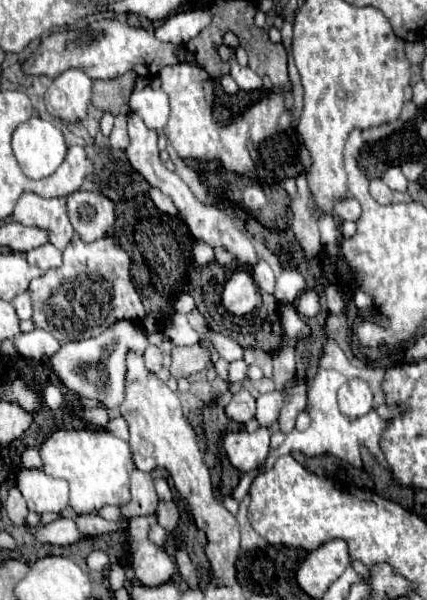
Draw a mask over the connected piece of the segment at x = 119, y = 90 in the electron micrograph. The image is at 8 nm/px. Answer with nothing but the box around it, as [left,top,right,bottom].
[92,72,138,114]

